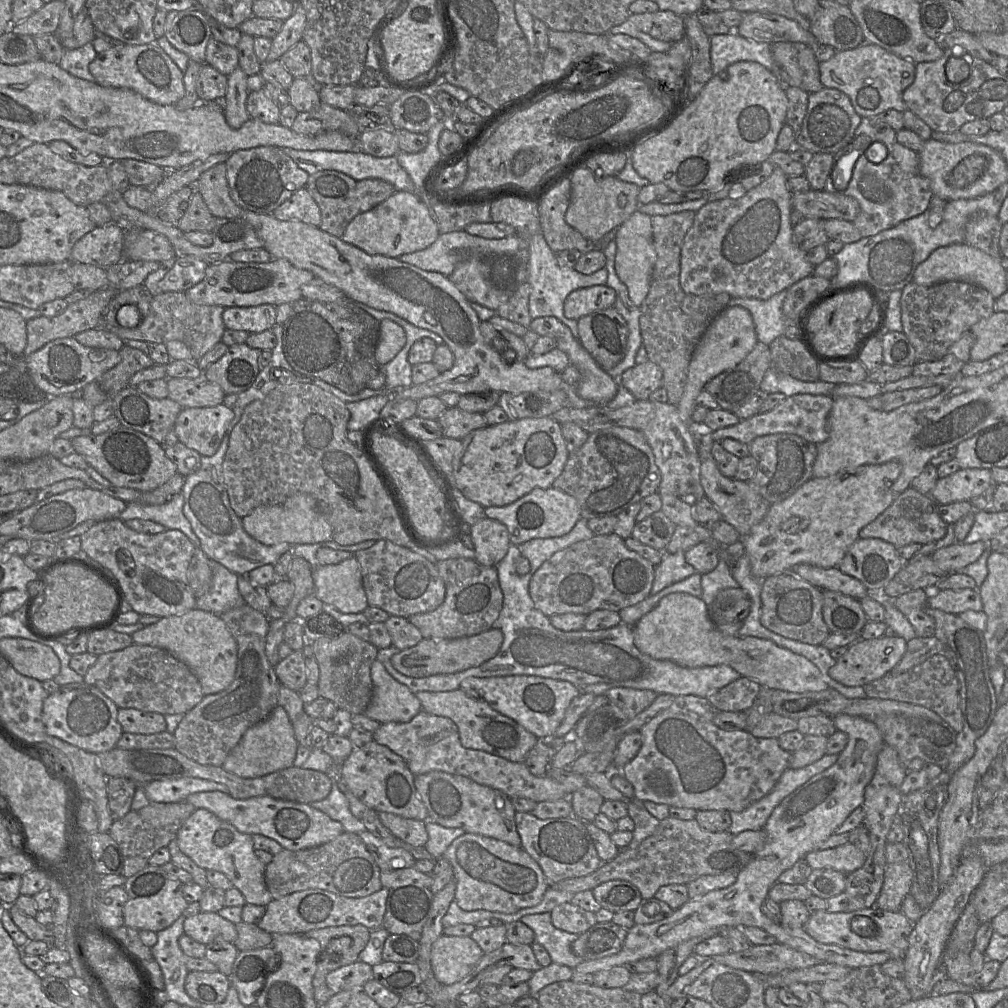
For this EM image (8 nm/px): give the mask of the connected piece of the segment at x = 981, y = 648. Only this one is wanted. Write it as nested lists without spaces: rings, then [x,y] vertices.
[[[930,606],[926,607],[926,612],[935,621],[934,636],[942,642],[942,655],[950,661],[959,682],[959,706],[963,727],[957,732],[955,750],[944,768],[944,778],[940,779],[948,782],[948,778],[973,757],[975,742],[990,726],[999,704],[990,676],[991,667],[983,632],[967,624],[959,615]]]

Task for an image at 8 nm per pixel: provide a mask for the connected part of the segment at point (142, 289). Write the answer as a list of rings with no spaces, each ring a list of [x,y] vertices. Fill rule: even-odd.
[[[138,285],[119,291],[107,306],[104,320],[112,326],[120,326],[116,321],[117,312],[124,305],[134,305],[139,310],[138,325],[147,317],[150,311],[153,295],[144,285]]]

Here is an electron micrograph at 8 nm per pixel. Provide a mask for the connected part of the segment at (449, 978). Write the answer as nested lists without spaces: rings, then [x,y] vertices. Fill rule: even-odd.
[[[441,935],[432,945],[430,964],[441,985],[451,985],[465,978],[484,953],[468,936]]]

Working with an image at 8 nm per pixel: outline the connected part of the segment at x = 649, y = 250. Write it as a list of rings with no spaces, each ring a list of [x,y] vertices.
[[[636,210],[616,232],[615,271],[618,278],[628,289],[628,295],[634,305],[640,307],[645,300],[652,277],[657,254],[653,243],[651,216]]]

